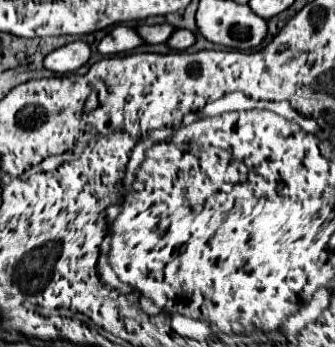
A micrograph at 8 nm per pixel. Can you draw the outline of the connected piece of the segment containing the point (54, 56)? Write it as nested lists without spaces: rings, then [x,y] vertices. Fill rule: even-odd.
[[[71,42],[71,44],[65,44],[65,46],[53,50],[51,54],[47,54],[43,64],[51,72],[69,74],[69,72],[75,72],[77,68],[81,68],[89,60],[89,56],[91,56],[91,50],[85,42]]]

